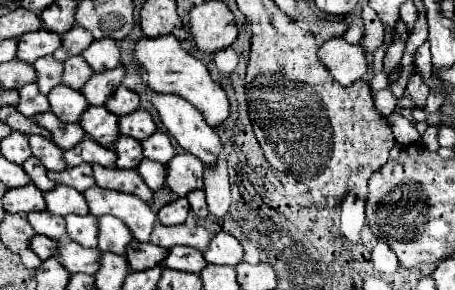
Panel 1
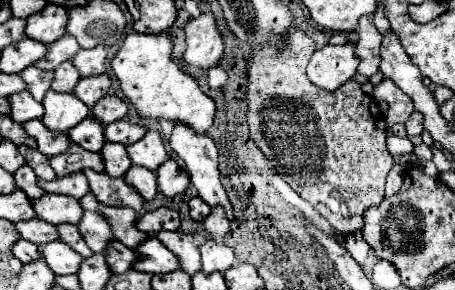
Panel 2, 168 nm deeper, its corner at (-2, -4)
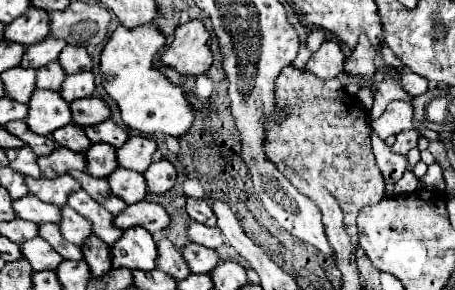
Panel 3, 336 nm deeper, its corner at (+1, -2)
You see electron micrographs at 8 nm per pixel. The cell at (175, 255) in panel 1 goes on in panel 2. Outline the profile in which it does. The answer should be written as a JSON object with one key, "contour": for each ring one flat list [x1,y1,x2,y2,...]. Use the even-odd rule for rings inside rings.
{"contour":[[148,238,140,248,136,248,138,260,134,270,140,272,150,272,150,274,168,274,174,270,180,270,180,260,178,256,172,256,164,244,160,244,156,238]]}

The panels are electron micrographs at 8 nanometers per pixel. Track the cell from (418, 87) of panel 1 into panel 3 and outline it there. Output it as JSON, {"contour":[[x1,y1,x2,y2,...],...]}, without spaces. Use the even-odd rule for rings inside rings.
{"contour":[[405,130,397,136,397,142,391,146,391,152,407,156,407,152,417,146,417,140,419,140,419,134,415,130]]}

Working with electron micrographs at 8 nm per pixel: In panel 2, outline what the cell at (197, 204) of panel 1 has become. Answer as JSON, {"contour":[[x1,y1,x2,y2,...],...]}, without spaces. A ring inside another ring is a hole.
{"contour":[[200,196,190,198,188,206,190,206,190,216,192,216,194,220,198,220,198,222,202,222,202,220,210,214,210,210,212,210,212,208,208,208,208,204,206,204]]}

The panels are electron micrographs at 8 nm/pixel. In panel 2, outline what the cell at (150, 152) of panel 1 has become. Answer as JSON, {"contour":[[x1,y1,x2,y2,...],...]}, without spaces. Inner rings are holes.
{"contour":[[156,130,146,132,146,136,142,140,130,144,128,156,130,156,132,164,146,166,148,170,156,170,160,164,164,164,168,160,166,146,164,146,164,142]]}

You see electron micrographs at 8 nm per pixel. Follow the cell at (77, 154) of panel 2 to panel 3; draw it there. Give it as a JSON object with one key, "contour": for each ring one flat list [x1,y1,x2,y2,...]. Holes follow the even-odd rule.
{"contour":[[57,146,49,156,37,158,37,164,45,178,57,178,69,170,85,170,85,156]]}

